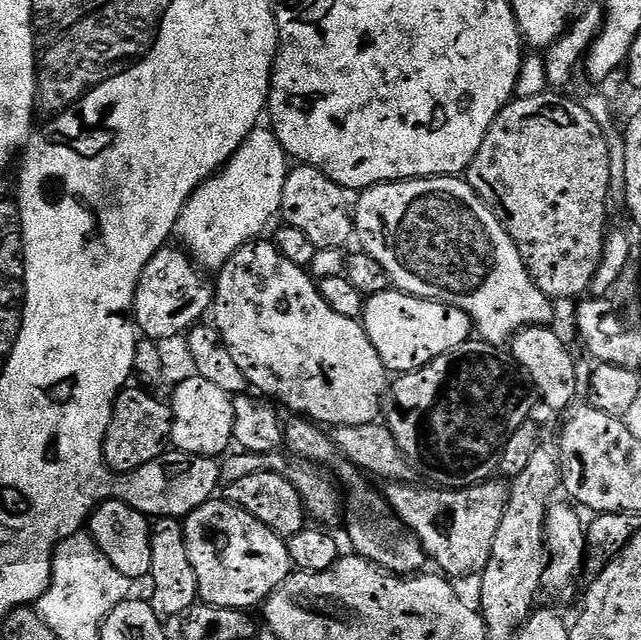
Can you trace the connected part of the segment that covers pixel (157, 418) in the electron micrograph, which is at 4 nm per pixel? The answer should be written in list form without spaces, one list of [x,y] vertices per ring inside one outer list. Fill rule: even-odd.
[[[128,386],[112,405],[112,421],[104,439],[104,462],[113,473],[133,472],[146,462],[154,462],[165,455],[172,439],[172,410],[167,403],[155,400],[148,392]]]

